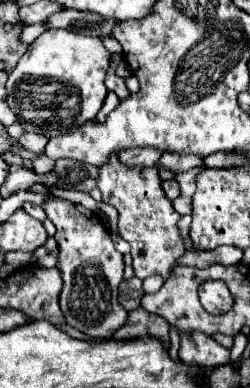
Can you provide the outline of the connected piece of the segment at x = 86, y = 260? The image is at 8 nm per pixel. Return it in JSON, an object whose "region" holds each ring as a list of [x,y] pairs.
{"region":[[[51,195],[51,197],[45,199],[43,209],[45,209],[47,217],[57,227],[57,233],[55,233],[55,239],[59,243],[59,265],[57,267],[63,273],[61,311],[67,319],[67,325],[83,331],[89,337],[107,337],[109,339],[113,335],[113,331],[117,331],[123,325],[121,321],[127,315],[121,309],[115,311],[113,307],[117,307],[117,303],[115,303],[115,299],[111,299],[113,293],[117,293],[119,283],[123,281],[123,267],[125,267],[123,265],[123,255],[115,249],[111,233],[105,229],[101,219],[93,211],[87,211],[83,205],[77,205],[77,203],[71,203],[71,201],[65,201],[65,199],[59,199],[59,197]]]}

